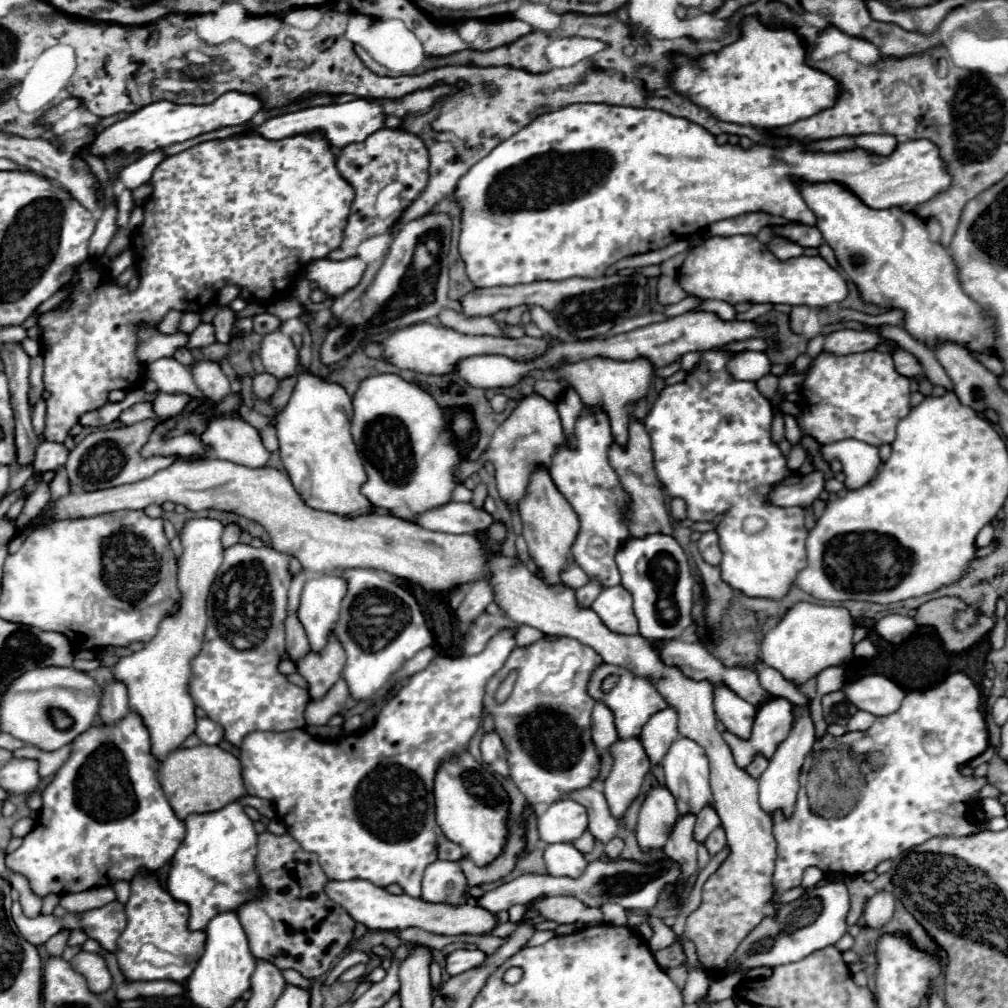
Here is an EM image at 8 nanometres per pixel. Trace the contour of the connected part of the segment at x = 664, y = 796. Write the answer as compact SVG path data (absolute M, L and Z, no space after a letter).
M652 787L646 793L646 799L640 807L636 839L642 849L664 847L668 839L668 831L672 831L672 823L676 823L676 799L668 787Z

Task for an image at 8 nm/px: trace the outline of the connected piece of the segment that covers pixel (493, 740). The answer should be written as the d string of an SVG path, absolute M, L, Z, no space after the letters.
M486 733L482 743L480 743L480 749L482 749L482 759L486 765L490 765L492 771L496 773L502 773L504 777L508 777L508 763L506 763L506 747L500 739L498 733Z

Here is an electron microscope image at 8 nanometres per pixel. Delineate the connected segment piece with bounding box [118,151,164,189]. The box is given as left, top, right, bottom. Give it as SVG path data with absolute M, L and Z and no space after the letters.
M152 151L152 153L146 153L142 159L126 165L120 173L120 181L128 187L128 189L136 189L140 187L142 183L150 181L152 177L152 171L158 167L158 163L164 159L162 151Z

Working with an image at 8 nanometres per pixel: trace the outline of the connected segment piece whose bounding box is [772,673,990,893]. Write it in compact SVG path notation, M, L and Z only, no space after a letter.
M950 673L932 689L910 691L896 713L878 717L866 731L848 731L842 737L832 737L832 743L830 735L824 735L820 741L814 743L814 751L840 747L846 747L856 755L878 751L884 755L884 765L874 771L874 775L866 777L866 789L848 815L822 817L812 811L808 801L804 805L798 803L790 817L786 817L782 811L772 813L772 835L776 839L776 867L772 875L772 887L776 889L776 893L798 887L802 881L802 873L812 865L820 867L824 873L842 871L846 875L862 875L866 871L872 871L878 863L896 859L900 853L932 837L968 837L986 829L990 819L984 817L982 821L976 821L972 813L982 809L980 789L988 783L988 779L962 773L962 763L970 763L988 747L988 729L980 711L980 689L968 675Z

